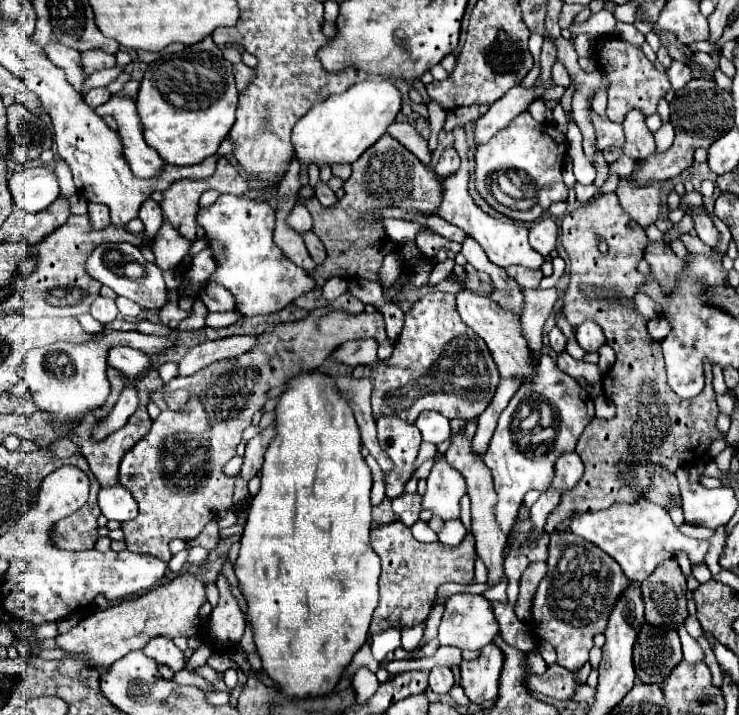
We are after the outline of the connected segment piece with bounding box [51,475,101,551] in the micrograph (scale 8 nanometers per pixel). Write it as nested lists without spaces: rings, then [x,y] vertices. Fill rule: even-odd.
[[[93,475],[89,477],[89,481],[91,481],[91,491],[89,491],[87,505],[83,505],[83,509],[75,511],[73,515],[53,525],[51,539],[53,539],[53,545],[59,549],[67,549],[67,551],[93,549],[99,537],[97,517],[101,515],[101,509],[97,505],[97,493],[101,487]]]

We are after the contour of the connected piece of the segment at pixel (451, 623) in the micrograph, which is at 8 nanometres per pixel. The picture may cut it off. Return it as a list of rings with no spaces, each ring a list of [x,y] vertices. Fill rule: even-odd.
[[[459,593],[451,595],[445,603],[445,613],[439,625],[439,643],[441,645],[453,645],[459,649],[481,649],[487,643],[493,641],[495,633],[499,631],[493,607],[483,595],[471,595],[471,593]]]

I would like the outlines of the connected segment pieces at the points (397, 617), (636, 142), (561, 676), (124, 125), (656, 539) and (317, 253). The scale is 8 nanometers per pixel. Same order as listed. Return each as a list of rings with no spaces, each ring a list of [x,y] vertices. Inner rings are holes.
[[[395,521],[381,525],[371,531],[371,547],[381,559],[379,577],[379,605],[373,613],[369,633],[381,633],[389,627],[413,627],[429,615],[435,599],[435,591],[441,583],[453,581],[461,585],[473,585],[473,563],[475,563],[475,537],[467,537],[457,545],[449,547],[443,543],[419,543],[413,539],[409,527]]]
[[[637,109],[627,113],[627,119],[623,121],[623,131],[625,131],[625,147],[623,153],[633,157],[633,159],[647,159],[649,155],[655,153],[655,141],[653,133],[645,125],[645,115],[639,113]]]
[[[553,663],[543,675],[529,675],[527,687],[535,693],[543,693],[553,699],[571,699],[581,685],[577,673],[563,669],[561,665]]]
[[[113,95],[105,105],[97,107],[95,113],[101,115],[101,117],[103,117],[103,115],[111,115],[111,117],[117,121],[117,127],[119,127],[117,131],[119,131],[119,135],[121,135],[121,139],[123,139],[123,155],[125,155],[131,171],[133,171],[137,177],[155,177],[155,175],[161,171],[161,167],[163,167],[165,163],[163,163],[163,159],[159,157],[159,153],[155,153],[155,149],[147,147],[147,143],[145,143],[145,139],[143,139],[143,125],[141,125],[141,117],[139,117],[139,113],[137,113],[137,101],[135,101],[133,97],[129,97],[129,95]]]
[[[639,501],[635,505],[613,505],[605,511],[579,513],[571,519],[571,531],[611,555],[623,567],[625,575],[639,583],[651,577],[651,573],[663,561],[677,559],[679,553],[685,553],[693,565],[703,563],[705,555],[709,553],[707,539],[685,537],[673,525],[669,513],[651,501]]]
[[[312,232],[302,234],[305,246],[311,258],[316,264],[321,264],[327,256],[326,249],[321,240]]]

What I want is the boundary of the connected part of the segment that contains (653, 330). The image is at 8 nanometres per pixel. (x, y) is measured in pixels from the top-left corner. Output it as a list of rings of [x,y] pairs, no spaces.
[[[657,317],[657,319],[651,319],[649,323],[647,323],[647,331],[649,331],[649,335],[653,337],[653,343],[659,343],[667,333],[669,333],[669,323],[667,323],[667,319],[663,319],[663,317]]]

